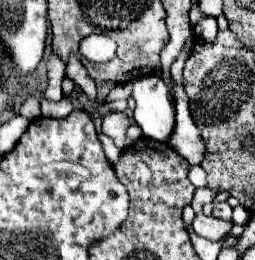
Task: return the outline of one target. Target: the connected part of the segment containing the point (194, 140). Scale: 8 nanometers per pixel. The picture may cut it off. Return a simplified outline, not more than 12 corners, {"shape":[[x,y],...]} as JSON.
{"shape":[[174,82],[176,128],[170,146],[192,166],[202,164],[204,142],[186,92]]}

